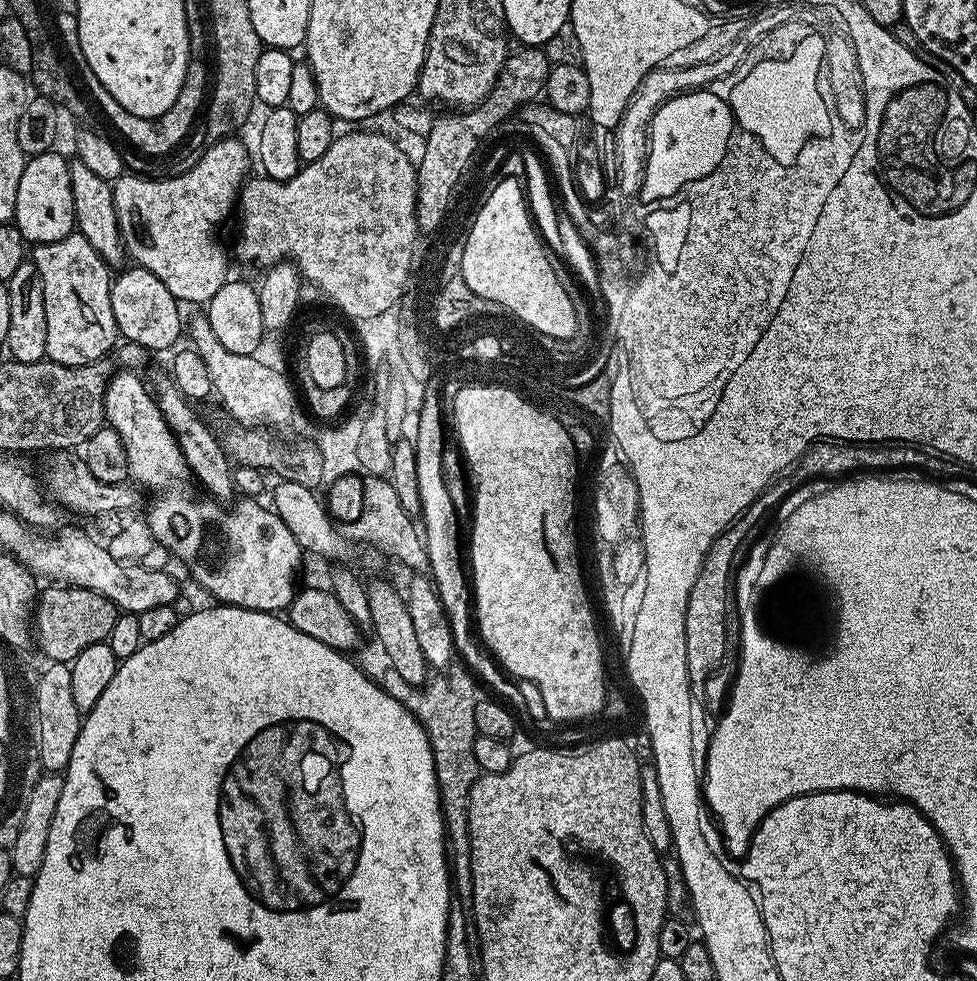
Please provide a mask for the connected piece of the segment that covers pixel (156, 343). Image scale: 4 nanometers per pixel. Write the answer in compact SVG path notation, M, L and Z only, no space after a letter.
M139 266L125 267L121 276L117 275L112 282L110 306L114 310L114 322L117 333L127 343L142 346L150 354L164 352L167 348L175 349L181 343L180 332L185 331L185 321L180 321L181 301L166 290L159 278L150 274L150 270Z

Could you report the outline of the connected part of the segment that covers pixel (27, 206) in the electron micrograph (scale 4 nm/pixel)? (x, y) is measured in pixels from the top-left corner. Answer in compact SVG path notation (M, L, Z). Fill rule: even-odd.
M53 150L31 157L26 170L22 170L22 183L18 186L18 210L14 223L16 229L23 234L25 241L32 246L58 242L58 238L66 238L76 228L74 194L70 186L70 164L58 153L59 151Z

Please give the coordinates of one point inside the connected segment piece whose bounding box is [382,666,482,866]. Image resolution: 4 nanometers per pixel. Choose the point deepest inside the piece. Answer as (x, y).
(445, 707)

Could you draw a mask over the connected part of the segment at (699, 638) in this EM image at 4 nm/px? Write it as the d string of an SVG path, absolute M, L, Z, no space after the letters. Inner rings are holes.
M773 483L757 496L739 520L729 525L710 546L704 556L698 578L694 578L694 586L690 586L690 602L686 602L686 674L691 688L702 691L706 682L717 675L724 659L728 656L728 591L732 588L732 567L736 564L736 555L744 544L744 539L756 528L756 523L775 509L780 501L788 495L789 485Z

